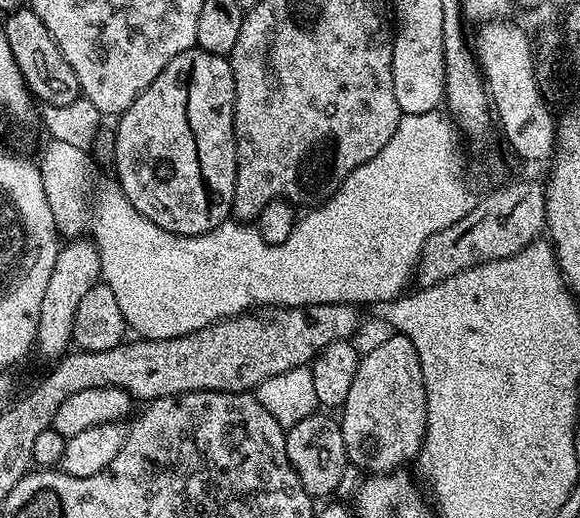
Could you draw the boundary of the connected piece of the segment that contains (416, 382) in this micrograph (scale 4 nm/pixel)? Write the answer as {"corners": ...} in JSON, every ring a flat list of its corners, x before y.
{"corners":[[390,334,359,359,352,390,340,409,340,423,346,459,363,468,363,473,393,472,421,453,426,438,426,387,416,346,407,336]]}

